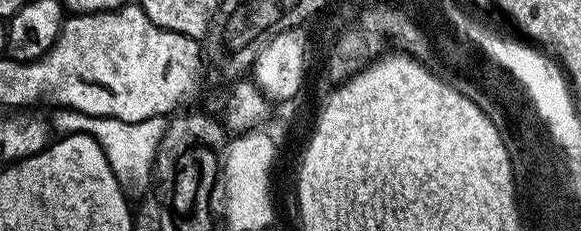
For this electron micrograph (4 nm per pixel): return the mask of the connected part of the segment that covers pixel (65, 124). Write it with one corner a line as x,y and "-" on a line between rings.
64,107
58,108
56,112
57,114
51,117
52,128
56,132
58,129
58,134
61,135
85,133
88,137
93,137
97,140
99,147
107,155
107,159
111,163
111,171
122,189
128,191
130,194
137,192
137,194
140,194
142,191
150,188
151,178
153,176
153,160
157,154
159,143
165,134
165,126
167,124
165,117
152,117
151,119
143,119
142,121
120,121
114,117
92,117
86,113
77,113
74,109

